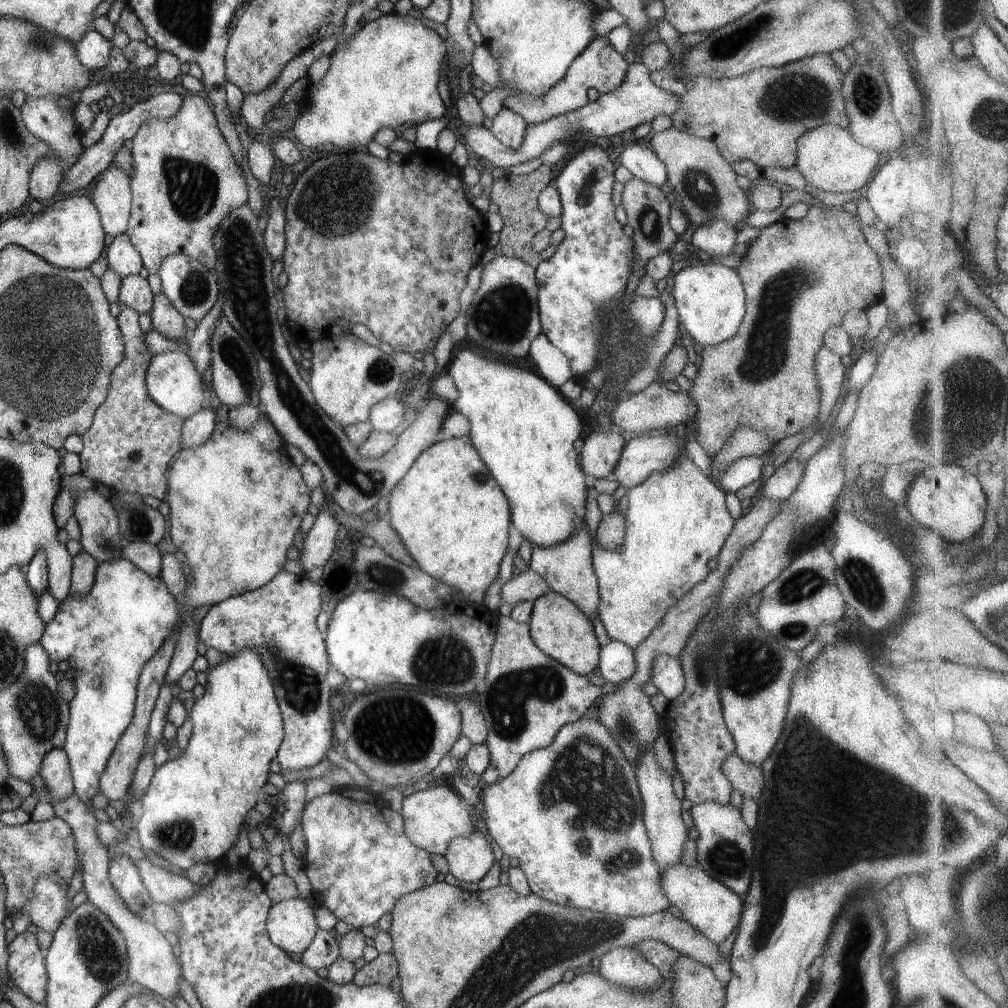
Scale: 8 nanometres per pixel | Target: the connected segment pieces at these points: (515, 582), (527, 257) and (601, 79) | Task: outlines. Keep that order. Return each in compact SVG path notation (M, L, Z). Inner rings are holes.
M534 570L517 571L515 577L512 577L502 586L501 604L515 605L520 601L532 601L534 603L537 598L549 590L546 580Z
M540 165L529 174L507 174L493 180L491 188L491 201L498 205L498 214L503 218L504 223L502 230L494 239L500 240L507 253L514 254L534 266L540 262L541 256L533 248L533 238L547 226L549 221L549 216L538 208L538 195L552 179L554 179L552 165Z
M598 35L572 61L564 78L552 85L545 95L516 93L514 96L506 97L503 106L517 112L528 124L541 123L556 115L564 115L584 106L588 101L587 90L590 88L596 88L600 94L614 90L624 80L628 65L624 57L610 44L609 38Z

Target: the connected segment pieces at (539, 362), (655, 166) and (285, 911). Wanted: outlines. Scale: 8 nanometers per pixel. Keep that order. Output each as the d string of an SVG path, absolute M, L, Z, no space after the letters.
M544 333L538 334L531 342L529 352L530 358L536 363L538 374L554 388L574 377L566 355Z
M636 141L624 147L619 157L621 164L636 178L657 187L666 182L666 165L650 147Z
M301 896L273 903L268 911L270 940L289 954L300 954L318 932L316 915Z

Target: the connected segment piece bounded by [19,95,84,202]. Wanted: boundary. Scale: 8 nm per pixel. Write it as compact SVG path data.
M56 95L26 96L24 104L19 108L26 128L53 151L51 157L38 160L30 175L28 184L30 197L40 202L46 202L54 197L64 173L79 159L84 150L80 143L83 134L74 120L74 112L59 107L59 98Z

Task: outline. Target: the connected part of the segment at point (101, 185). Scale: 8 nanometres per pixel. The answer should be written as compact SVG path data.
M110 163L92 192L104 232L109 241L127 229L131 213L131 178L116 163Z

